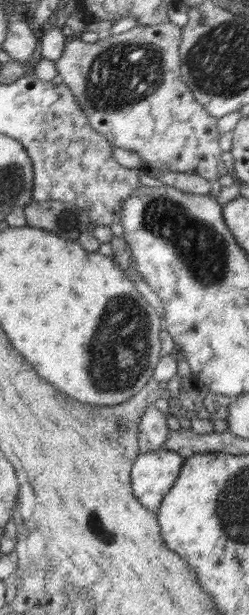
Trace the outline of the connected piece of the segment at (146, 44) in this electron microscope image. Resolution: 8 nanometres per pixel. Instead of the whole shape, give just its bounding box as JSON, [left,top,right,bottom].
[56,23,230,181]

